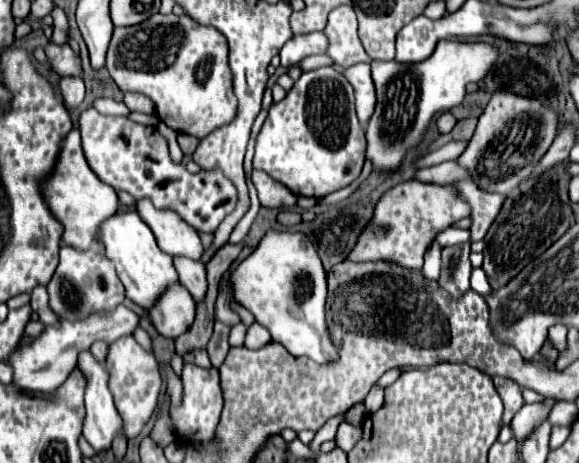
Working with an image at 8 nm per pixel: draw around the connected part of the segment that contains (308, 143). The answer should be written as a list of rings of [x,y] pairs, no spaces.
[[[322,67],[316,71],[304,71],[288,95],[280,103],[272,103],[268,117],[256,137],[254,169],[264,171],[298,197],[322,199],[328,193],[334,193],[358,179],[364,165],[364,149],[366,139],[354,111],[352,85],[334,67]]]

